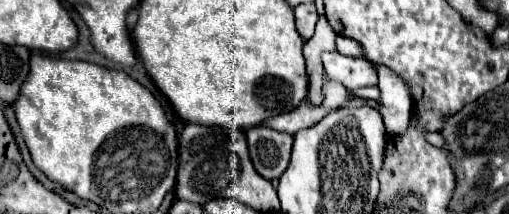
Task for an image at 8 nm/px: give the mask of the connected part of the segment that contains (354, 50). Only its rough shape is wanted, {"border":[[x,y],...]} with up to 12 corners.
{"border":[[338,35],[336,48],[343,55],[362,57],[362,46],[353,39]]}

